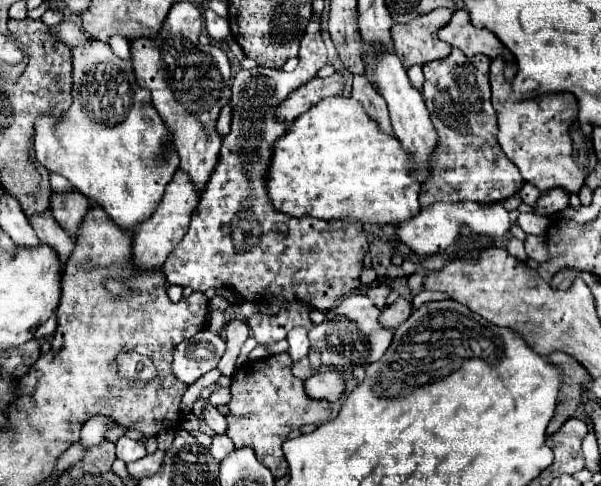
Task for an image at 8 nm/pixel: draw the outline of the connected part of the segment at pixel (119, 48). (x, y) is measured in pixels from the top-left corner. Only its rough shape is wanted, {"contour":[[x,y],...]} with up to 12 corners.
{"contour":[[118,34],[110,48],[120,58],[130,58],[130,42]]}

